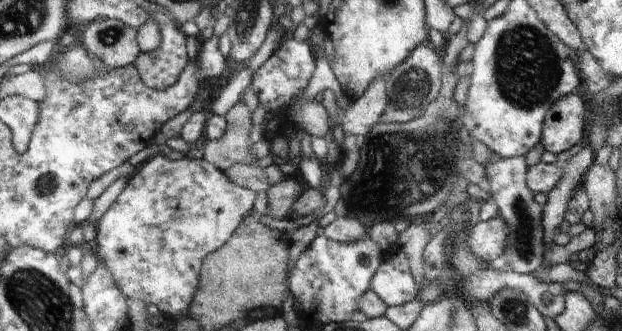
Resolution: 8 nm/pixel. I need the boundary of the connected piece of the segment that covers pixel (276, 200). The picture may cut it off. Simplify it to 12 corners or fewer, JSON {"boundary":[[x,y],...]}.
{"boundary":[[288,175],[267,191],[267,215],[289,217],[303,191],[298,175]]}

